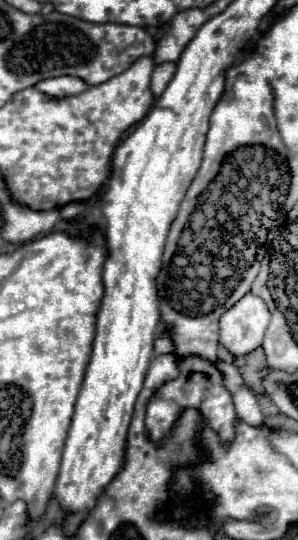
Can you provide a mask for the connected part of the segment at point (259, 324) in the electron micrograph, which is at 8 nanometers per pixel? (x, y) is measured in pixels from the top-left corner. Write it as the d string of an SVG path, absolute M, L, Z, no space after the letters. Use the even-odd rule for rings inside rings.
M247 293L221 317L219 343L233 355L249 355L261 347L267 325L269 311L265 309L265 303Z

